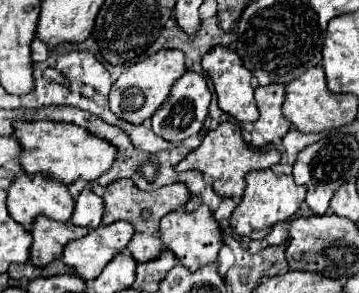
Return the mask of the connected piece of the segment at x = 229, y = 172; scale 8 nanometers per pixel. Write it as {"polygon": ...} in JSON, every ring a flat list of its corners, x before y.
{"polygon":[[222,122,214,132,208,132,206,138,202,140,200,148,196,148,194,152,190,152,178,166,176,172,184,172,184,170,198,170,202,174,206,174,208,178,212,178,212,186,216,190,218,196,242,196,244,194,244,176,252,170,266,170,272,168,280,162,280,152,278,150,268,150,268,152,260,152,254,150,240,132,240,126,234,122]]}

